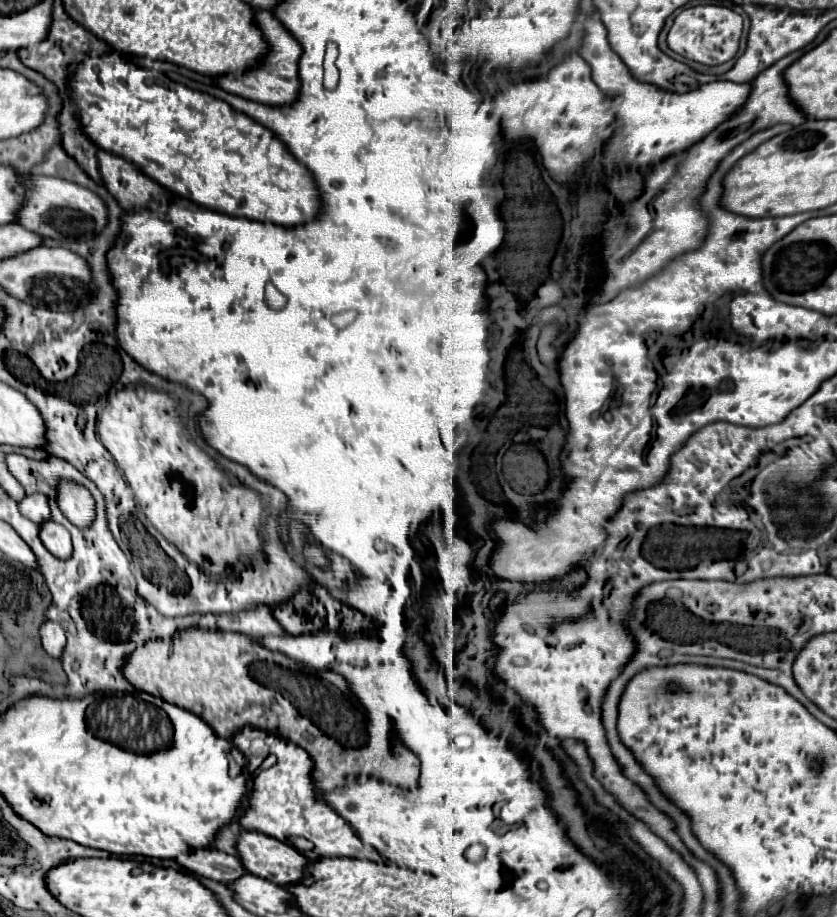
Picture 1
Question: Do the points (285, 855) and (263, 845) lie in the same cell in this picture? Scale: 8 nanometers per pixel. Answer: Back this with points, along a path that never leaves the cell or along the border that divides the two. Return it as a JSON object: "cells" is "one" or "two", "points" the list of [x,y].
{"cells":"one","points":[[268,854]]}

